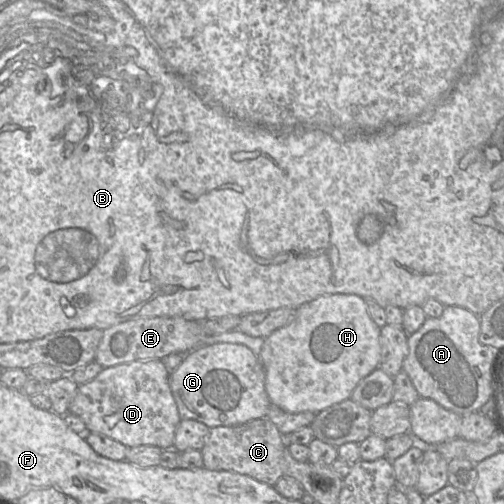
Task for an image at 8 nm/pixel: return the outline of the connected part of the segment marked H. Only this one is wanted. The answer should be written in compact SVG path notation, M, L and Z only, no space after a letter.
M330 294L319 296L311 302L305 303L296 310L295 316L285 326L277 329L265 338L261 348L259 358L265 371L265 389L270 402L289 413L307 411L319 413L334 404L349 399L358 383L379 367L381 360L380 330L381 328L373 321L367 311L366 300L361 296L354 294Z

